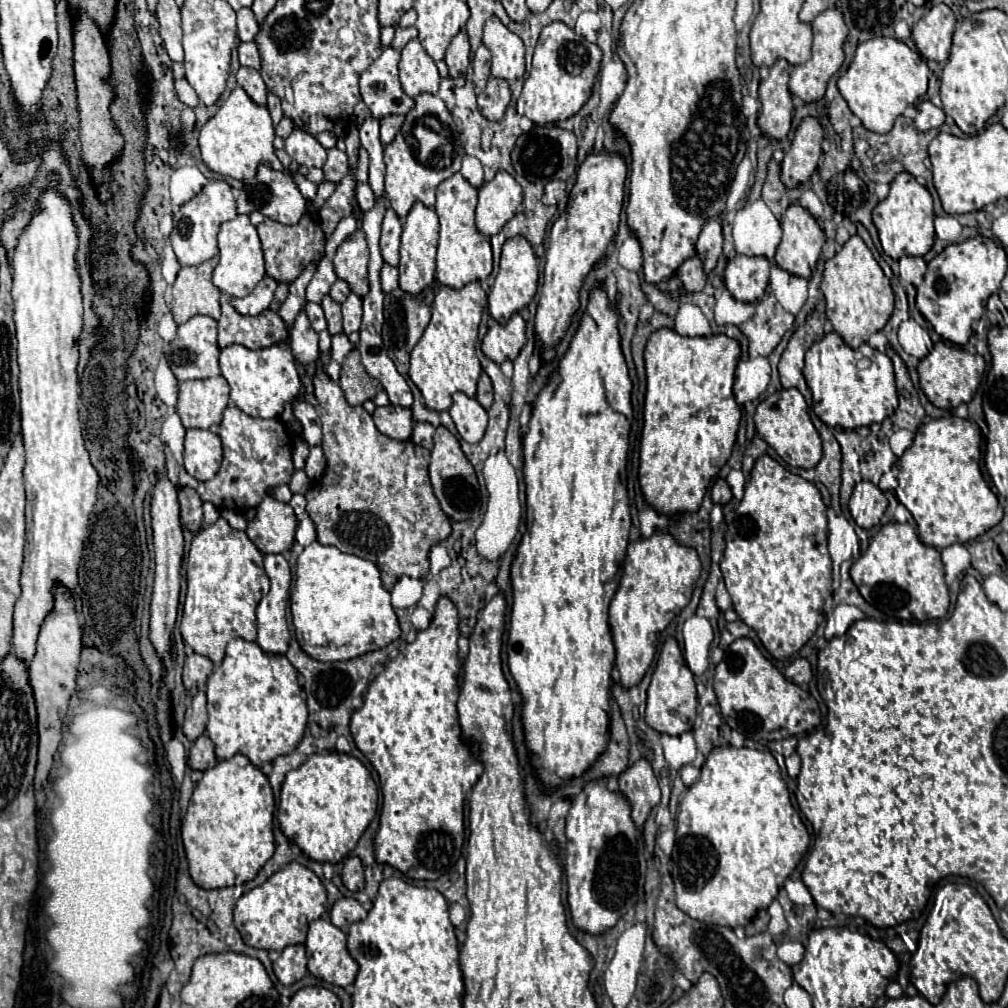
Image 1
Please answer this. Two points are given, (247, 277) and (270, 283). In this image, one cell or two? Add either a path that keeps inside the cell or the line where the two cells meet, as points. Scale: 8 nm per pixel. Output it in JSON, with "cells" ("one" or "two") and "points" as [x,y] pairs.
{"cells":"two","points":[[228,298],[245,298],[254,291],[258,282],[266,275]]}

